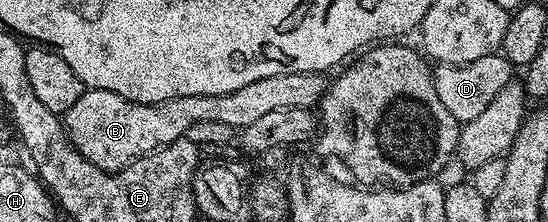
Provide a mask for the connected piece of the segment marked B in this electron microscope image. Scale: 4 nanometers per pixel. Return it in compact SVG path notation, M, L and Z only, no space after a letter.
M322 72L277 74L273 78L261 78L261 82L249 82L249 86L233 90L233 94L173 98L160 104L138 104L109 90L87 88L65 113L65 131L71 147L102 172L114 174L128 168L137 158L150 156L166 144L184 139L193 122L225 122L225 126L241 130L273 110L314 109L323 99L328 83L328 77Z

